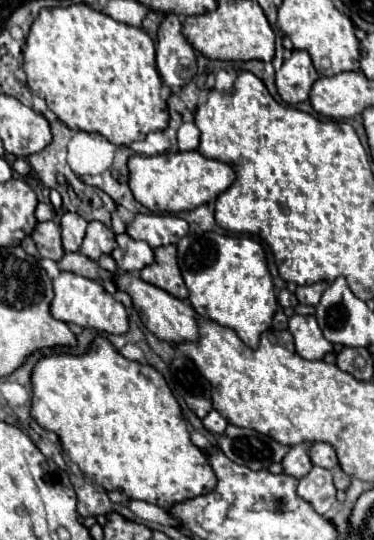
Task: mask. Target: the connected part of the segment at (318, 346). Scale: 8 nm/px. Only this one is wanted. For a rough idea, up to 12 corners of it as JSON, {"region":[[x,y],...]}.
{"region":[[294,314],[288,330],[302,358],[333,352],[314,316]]}

